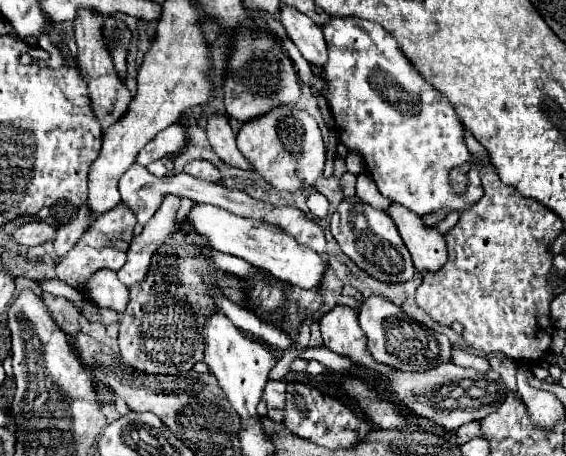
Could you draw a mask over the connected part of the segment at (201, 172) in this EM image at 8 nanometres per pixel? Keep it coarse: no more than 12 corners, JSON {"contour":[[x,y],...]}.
{"contour":[[206,160],[186,164],[184,172],[202,180],[220,178],[210,162]]}

